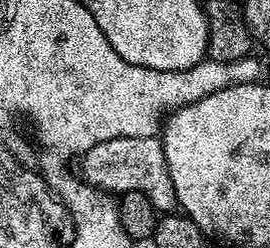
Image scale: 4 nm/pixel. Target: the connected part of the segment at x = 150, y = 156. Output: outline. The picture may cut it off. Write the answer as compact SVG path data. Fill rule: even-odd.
M158 136L118 137L99 141L88 153L82 154L82 161L82 180L92 185L96 191L112 195L141 191L141 195L145 195L145 199L149 199L155 210L163 215L170 214L176 208L173 179L167 170L163 143Z

